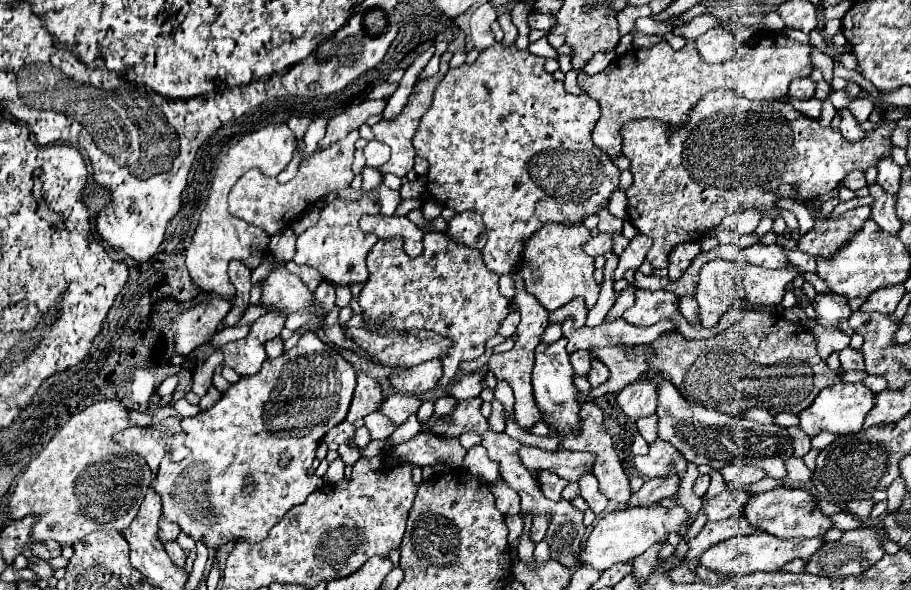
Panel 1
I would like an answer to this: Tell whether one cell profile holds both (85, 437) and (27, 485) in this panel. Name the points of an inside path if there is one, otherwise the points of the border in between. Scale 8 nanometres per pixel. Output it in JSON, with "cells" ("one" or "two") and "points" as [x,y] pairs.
{"cells":"one","points":[[83,456],[38,473]]}

